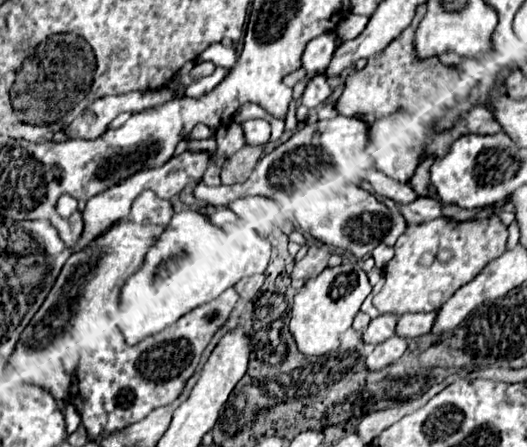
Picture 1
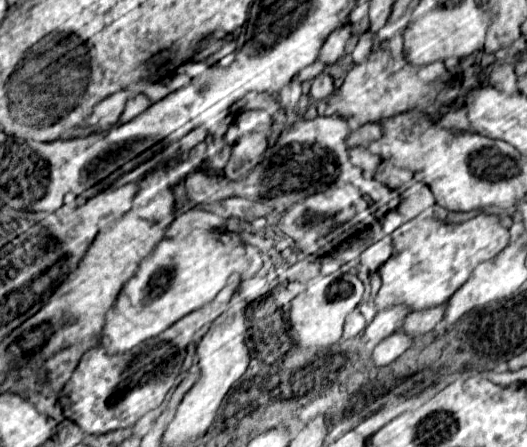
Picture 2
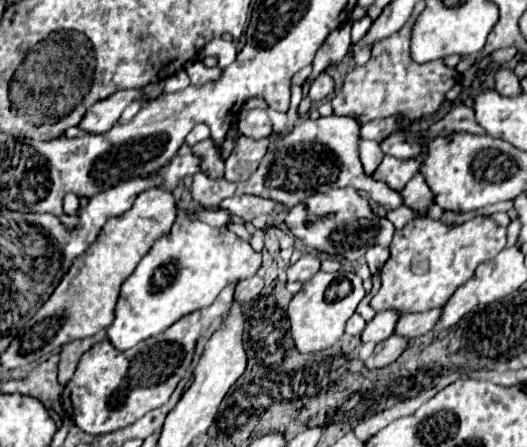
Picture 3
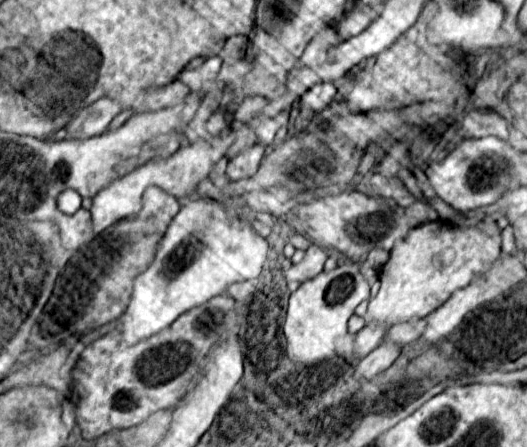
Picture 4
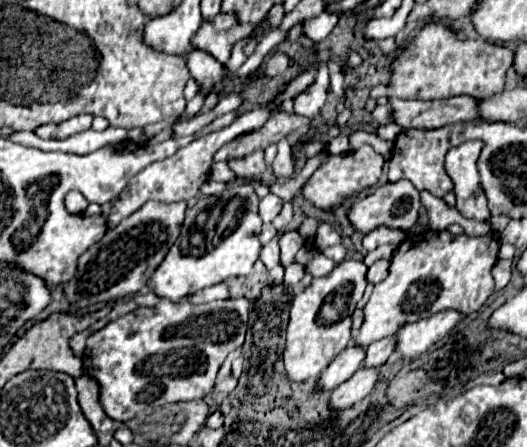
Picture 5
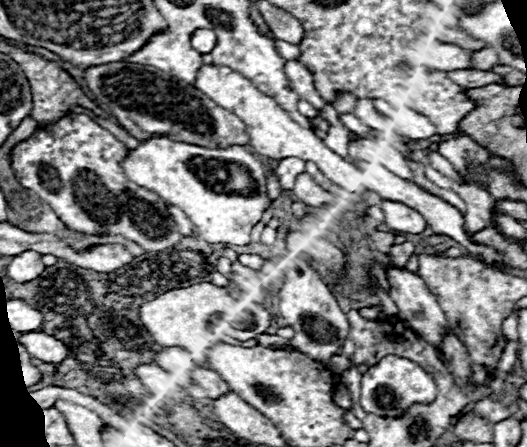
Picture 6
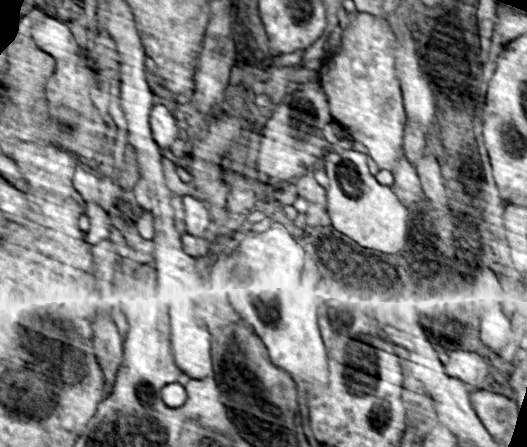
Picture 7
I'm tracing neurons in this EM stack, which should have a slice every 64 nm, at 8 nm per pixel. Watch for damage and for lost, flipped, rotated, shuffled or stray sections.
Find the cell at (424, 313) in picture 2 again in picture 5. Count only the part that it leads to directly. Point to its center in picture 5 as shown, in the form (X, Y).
(379, 352)

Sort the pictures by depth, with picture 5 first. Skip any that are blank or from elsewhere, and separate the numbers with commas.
5, 6, 7, 4, 1, 3, 2

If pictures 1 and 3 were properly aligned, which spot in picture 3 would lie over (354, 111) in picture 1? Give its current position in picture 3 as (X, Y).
(359, 108)

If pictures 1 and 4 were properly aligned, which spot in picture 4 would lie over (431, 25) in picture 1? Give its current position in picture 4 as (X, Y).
(436, 22)

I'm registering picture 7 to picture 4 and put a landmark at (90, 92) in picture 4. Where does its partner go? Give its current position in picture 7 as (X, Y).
(81, 332)

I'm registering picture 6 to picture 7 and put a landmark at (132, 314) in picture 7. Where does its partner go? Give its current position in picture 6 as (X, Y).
(288, 64)

